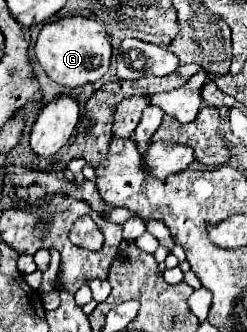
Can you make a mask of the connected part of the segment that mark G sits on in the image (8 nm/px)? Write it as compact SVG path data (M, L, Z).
M63 17L47 21L35 41L35 59L41 69L57 83L65 87L79 87L83 83L95 83L109 69L111 43L105 27L87 17Z

